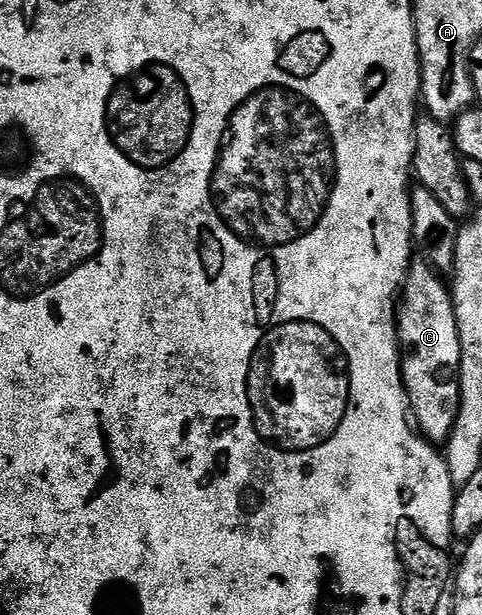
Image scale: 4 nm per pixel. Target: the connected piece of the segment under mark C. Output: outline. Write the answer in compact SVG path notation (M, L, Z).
M417 259L410 264L403 290L403 304L399 309L397 330L397 339L401 343L401 374L405 380L405 391L409 394L411 417L421 436L434 443L448 442L461 410L461 340L457 311L453 308L450 286L441 281L444 281L442 274L428 261Z

